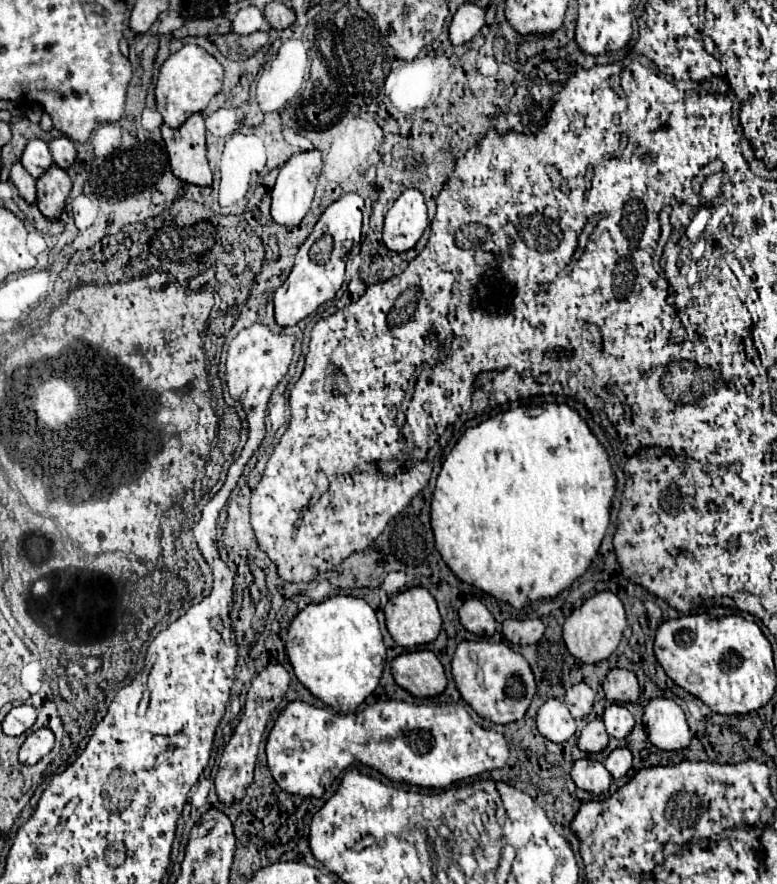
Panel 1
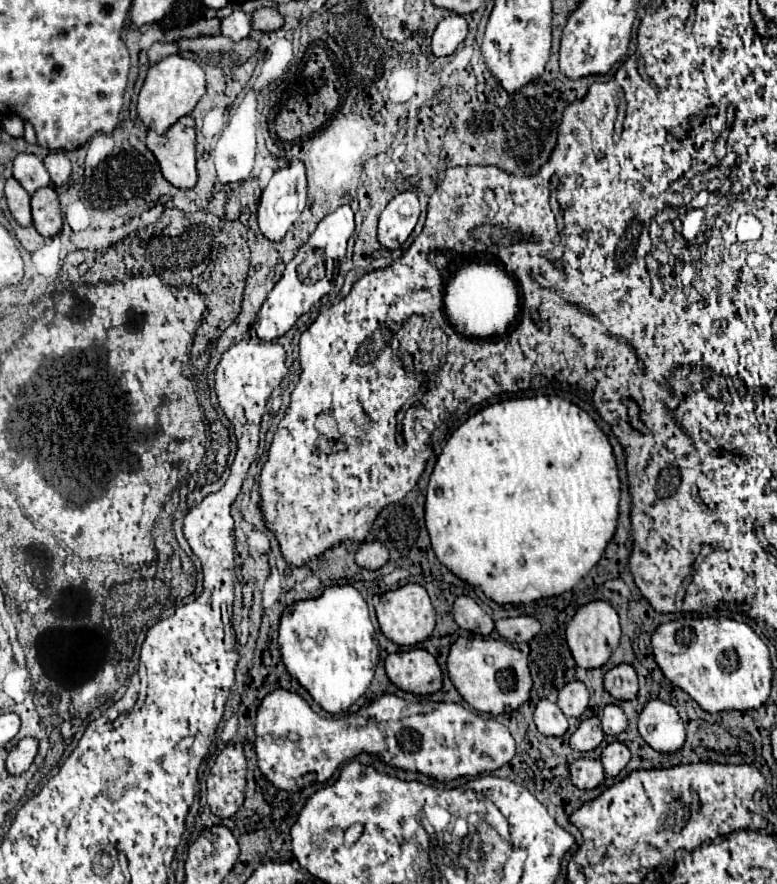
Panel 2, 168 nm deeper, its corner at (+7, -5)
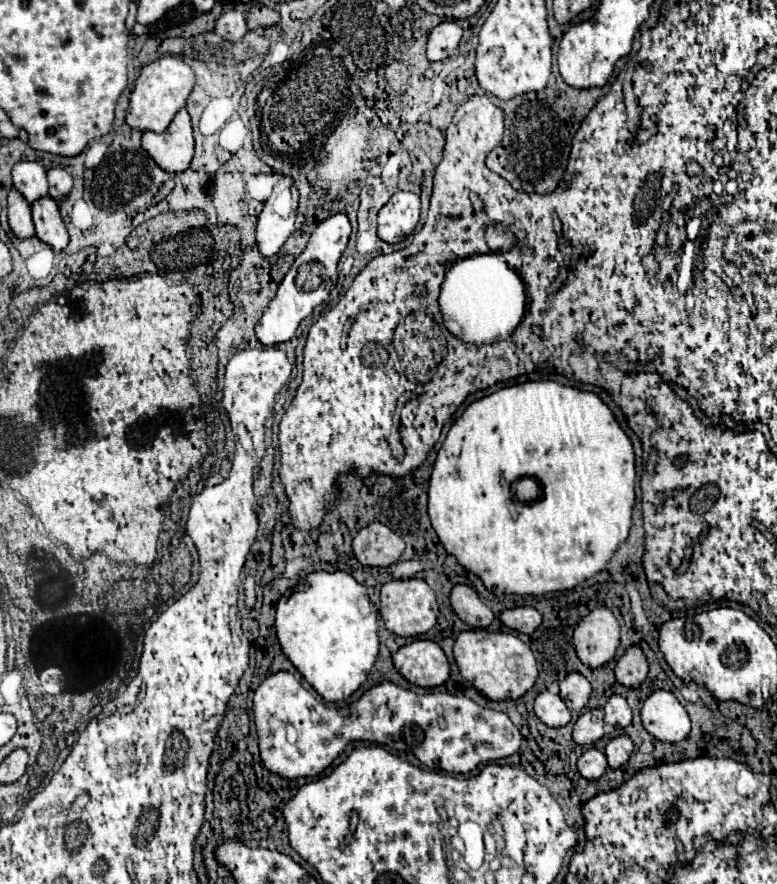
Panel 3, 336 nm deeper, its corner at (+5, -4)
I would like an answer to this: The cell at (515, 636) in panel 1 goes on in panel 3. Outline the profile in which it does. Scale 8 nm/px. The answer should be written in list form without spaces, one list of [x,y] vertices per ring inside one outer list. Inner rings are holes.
[[[522,606],[522,608],[514,608],[514,610],[504,610],[500,614],[500,620],[504,626],[522,632],[522,634],[532,634],[540,624],[542,624],[542,616],[536,608],[530,606]]]

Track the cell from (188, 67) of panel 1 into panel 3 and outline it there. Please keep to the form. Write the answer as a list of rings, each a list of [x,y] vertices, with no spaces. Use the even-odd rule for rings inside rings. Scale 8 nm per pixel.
[[[164,56],[154,60],[152,64],[146,64],[140,70],[140,78],[136,80],[136,86],[130,94],[130,116],[126,118],[126,124],[130,128],[138,128],[142,132],[164,132],[176,112],[186,106],[186,100],[196,84],[196,76],[192,74],[192,68],[176,58],[176,56]]]

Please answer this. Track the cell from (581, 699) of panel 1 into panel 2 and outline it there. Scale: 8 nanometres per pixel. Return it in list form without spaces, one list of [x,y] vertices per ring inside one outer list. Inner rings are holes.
[[[582,681],[566,683],[558,695],[558,707],[566,717],[580,717],[588,707],[588,689]]]

